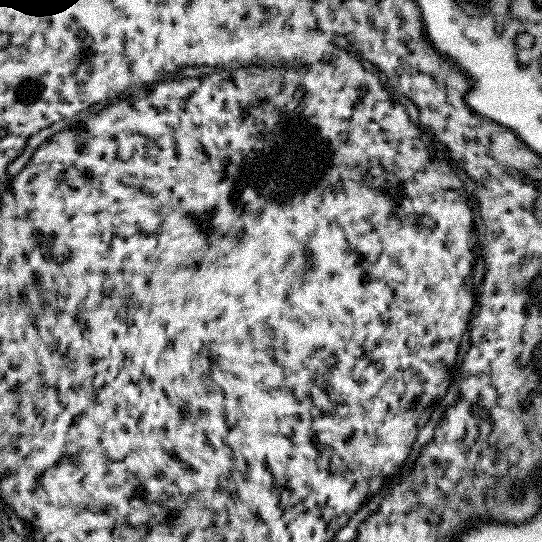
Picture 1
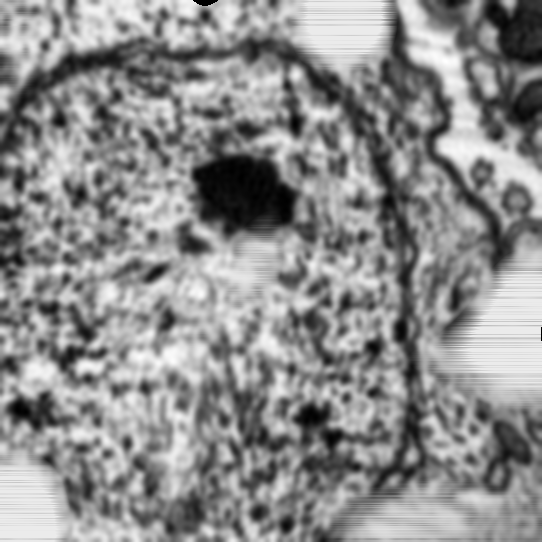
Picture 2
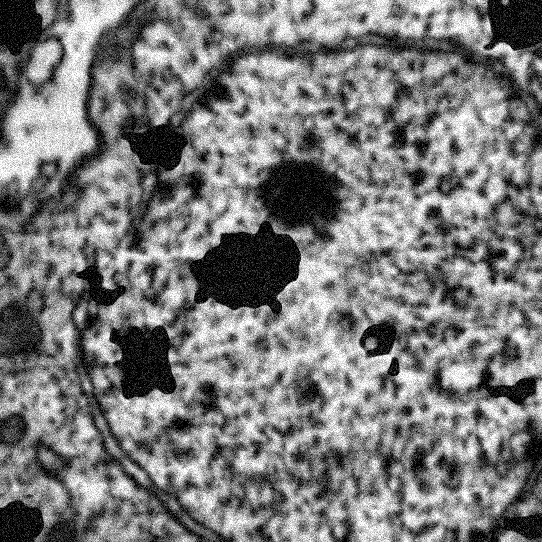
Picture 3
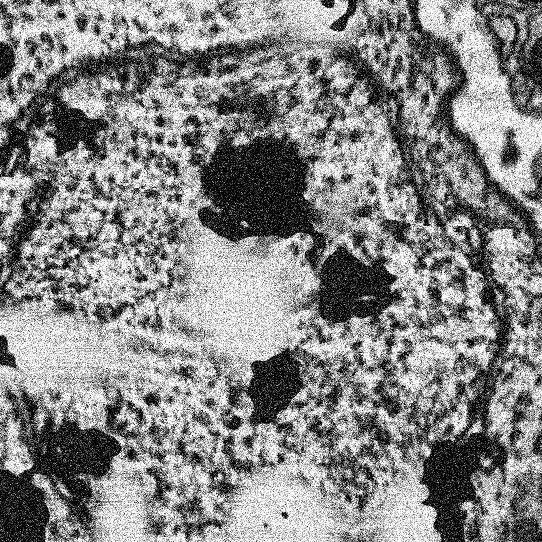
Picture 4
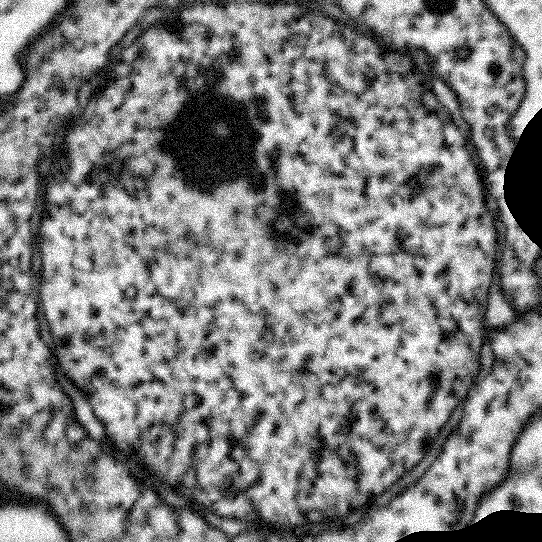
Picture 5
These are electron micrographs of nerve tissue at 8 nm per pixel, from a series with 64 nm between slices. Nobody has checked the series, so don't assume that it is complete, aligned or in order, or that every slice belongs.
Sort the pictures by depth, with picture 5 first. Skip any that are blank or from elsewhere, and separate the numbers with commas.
5, 1, 4, 2, 3

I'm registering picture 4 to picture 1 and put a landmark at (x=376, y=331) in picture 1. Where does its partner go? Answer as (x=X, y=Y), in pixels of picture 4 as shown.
(x=385, y=347)

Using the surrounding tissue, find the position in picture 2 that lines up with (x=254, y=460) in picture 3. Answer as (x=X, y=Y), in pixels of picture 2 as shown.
(x=267, y=489)

